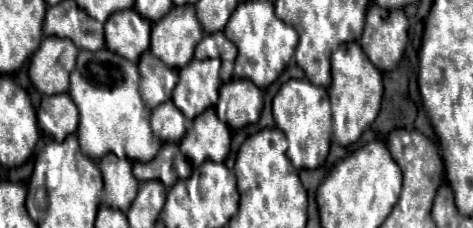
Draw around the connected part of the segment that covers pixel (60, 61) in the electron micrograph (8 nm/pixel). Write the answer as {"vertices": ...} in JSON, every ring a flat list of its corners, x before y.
{"vertices":[[48,36,30,60,30,80,40,94,68,92,68,76,76,66,78,48,72,40]]}

